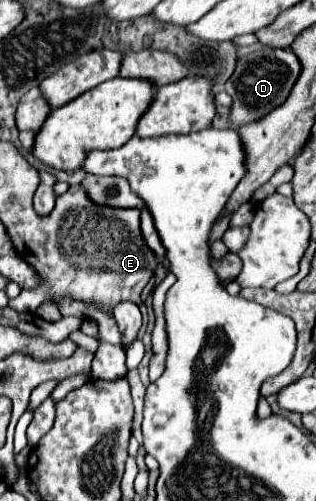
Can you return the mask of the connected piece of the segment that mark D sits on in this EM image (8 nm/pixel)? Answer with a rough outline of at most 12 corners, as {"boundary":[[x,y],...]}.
{"boundary":[[264,47],[226,81],[234,129],[288,99],[300,61]]}

